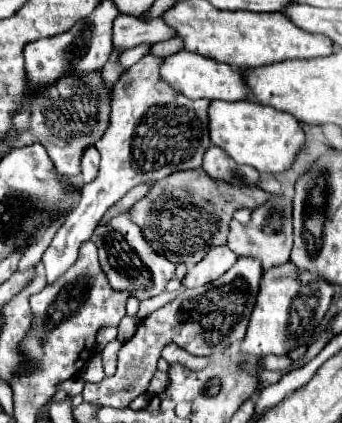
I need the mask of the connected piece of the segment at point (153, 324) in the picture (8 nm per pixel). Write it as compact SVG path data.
M240 257L234 267L230 267L220 279L198 289L186 289L168 305L150 313L144 321L140 321L134 337L126 345L122 345L118 353L116 375L104 377L100 383L86 383L84 401L106 407L106 399L112 397L114 387L148 387L150 379L156 373L160 353L168 343L176 343L184 351L204 357L214 353L226 353L234 343L240 343L248 329L252 305L256 303L260 273L264 271L256 259Z

